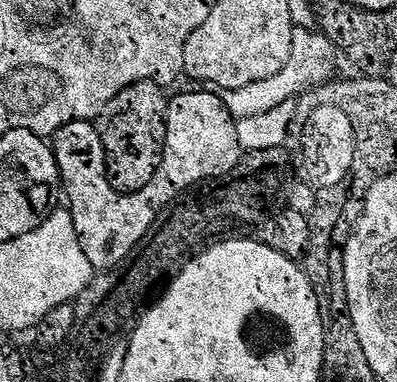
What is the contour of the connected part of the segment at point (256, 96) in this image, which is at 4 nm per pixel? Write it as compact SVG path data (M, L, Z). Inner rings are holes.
M294 28L293 49L289 54L289 64L286 65L283 71L271 75L271 79L263 79L259 83L251 83L247 87L228 90L224 94L223 100L229 109L230 115L237 121L241 121L249 116L267 115L268 112L288 106L287 103L293 96L296 98L298 95L314 88L313 76L320 69L328 67L329 52L334 52L334 49L334 44L320 32L314 31L312 28Z

